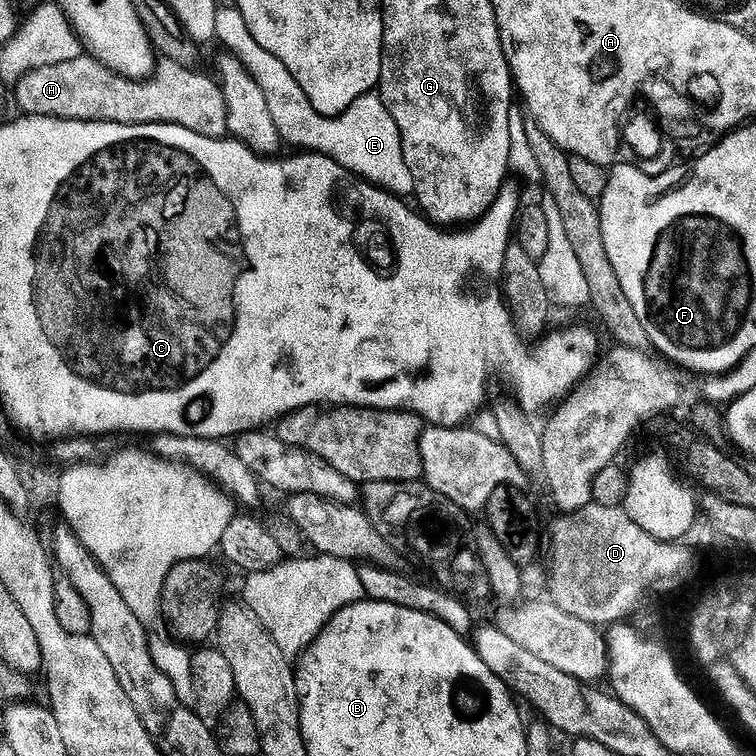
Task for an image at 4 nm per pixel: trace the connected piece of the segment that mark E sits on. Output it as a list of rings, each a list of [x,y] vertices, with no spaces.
[[[258,42],[240,44],[240,60],[266,93],[266,106],[270,106],[270,118],[278,126],[281,141],[297,144],[295,147],[309,152],[319,152],[336,160],[342,167],[369,184],[375,184],[401,198],[415,193],[416,183],[408,166],[402,166],[404,151],[402,138],[390,110],[379,94],[359,96],[349,108],[332,115],[316,111],[306,98],[302,86],[292,77],[290,70],[258,46]]]

